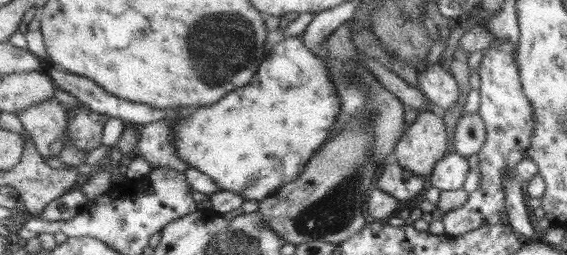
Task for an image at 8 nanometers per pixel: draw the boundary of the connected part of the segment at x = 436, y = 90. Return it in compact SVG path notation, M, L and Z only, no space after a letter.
M438 63L418 71L419 90L424 97L439 108L448 111L455 108L460 98L460 90L454 76Z

